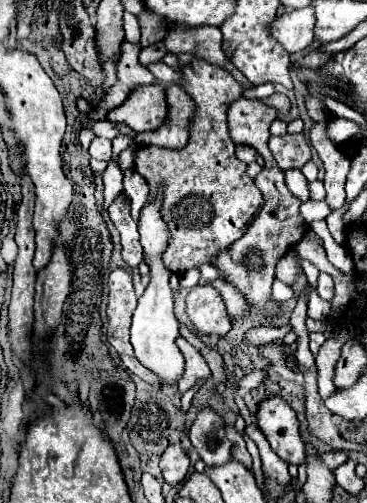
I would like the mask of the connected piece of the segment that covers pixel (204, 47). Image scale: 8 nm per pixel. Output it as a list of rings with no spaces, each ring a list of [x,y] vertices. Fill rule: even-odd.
[[[199,27],[199,29],[169,29],[163,39],[167,51],[171,53],[195,53],[197,57],[209,61],[211,65],[227,69],[243,87],[253,87],[251,81],[225,57],[221,49],[221,31],[219,27]]]

